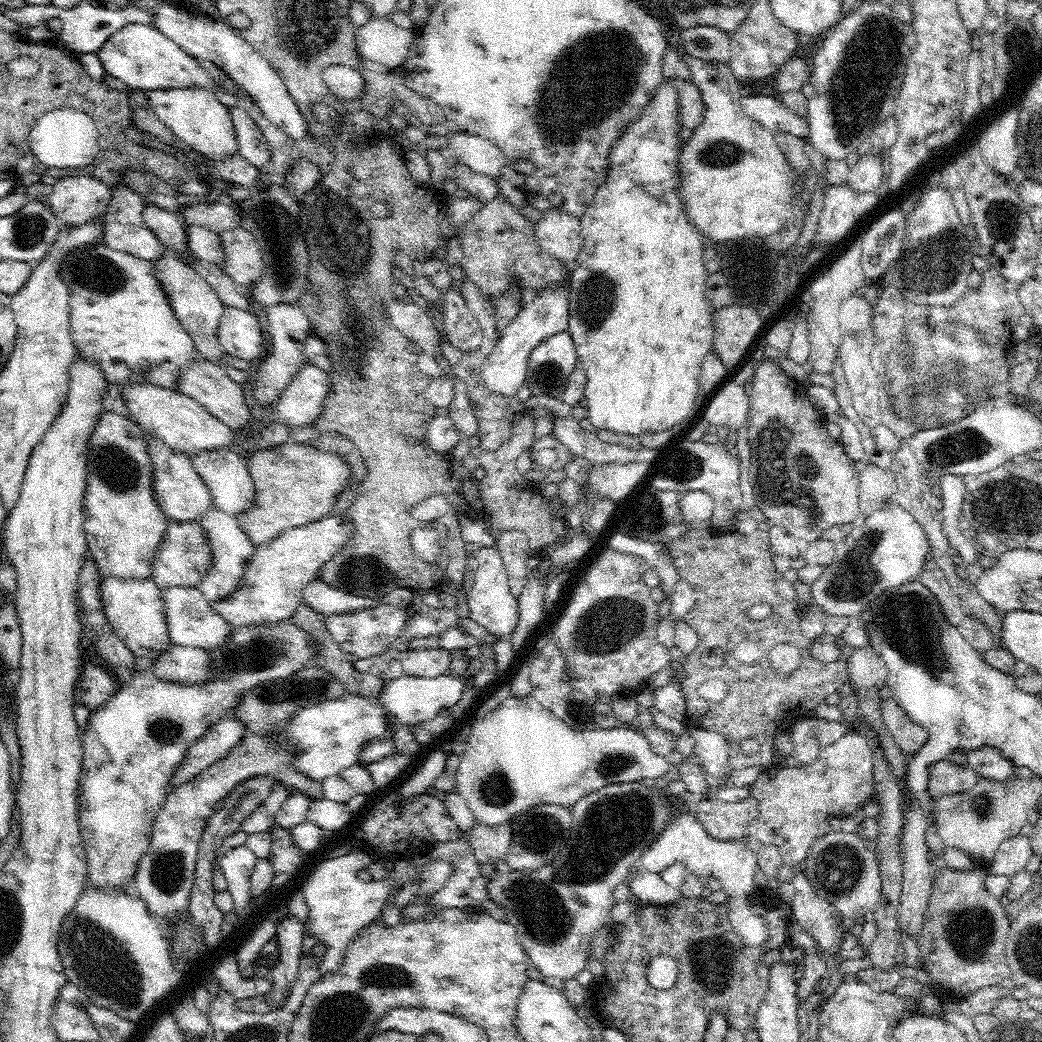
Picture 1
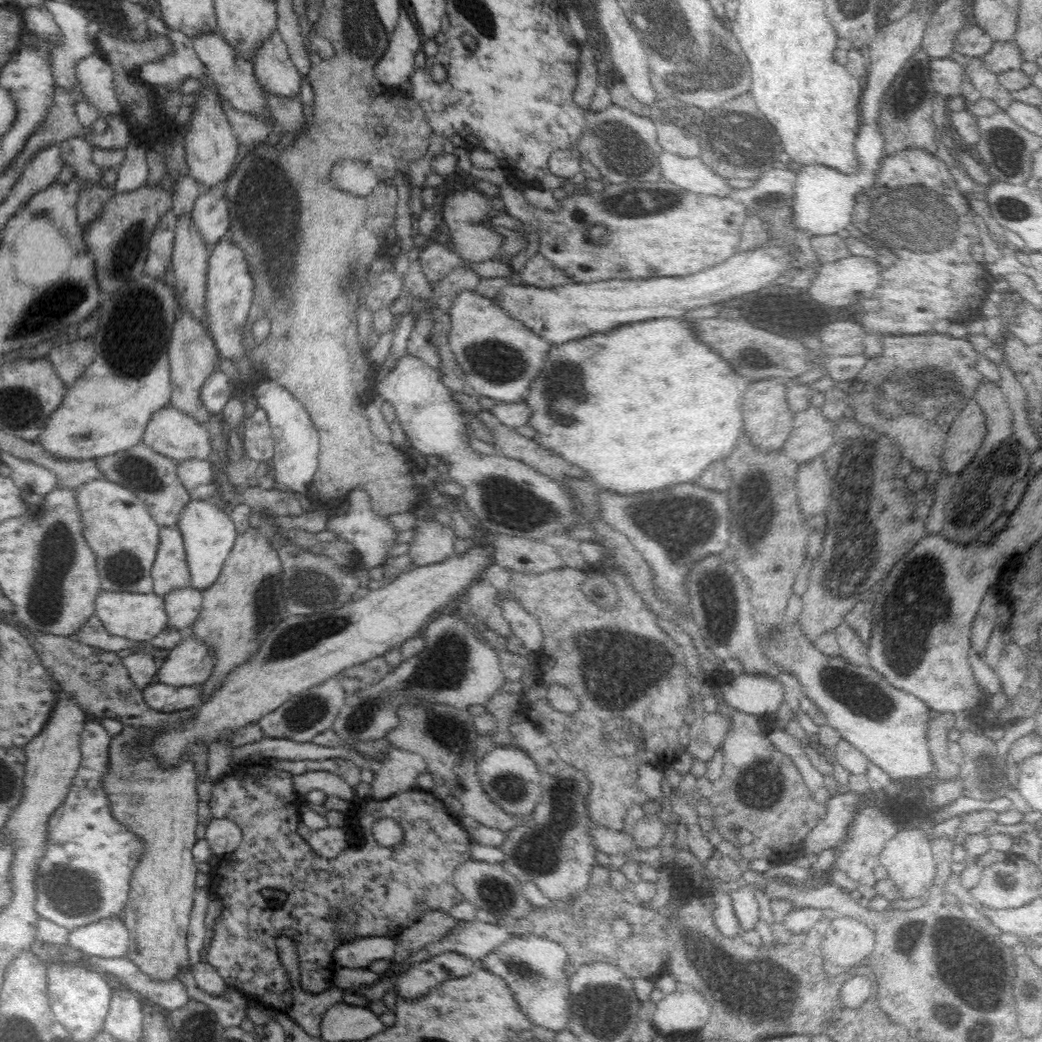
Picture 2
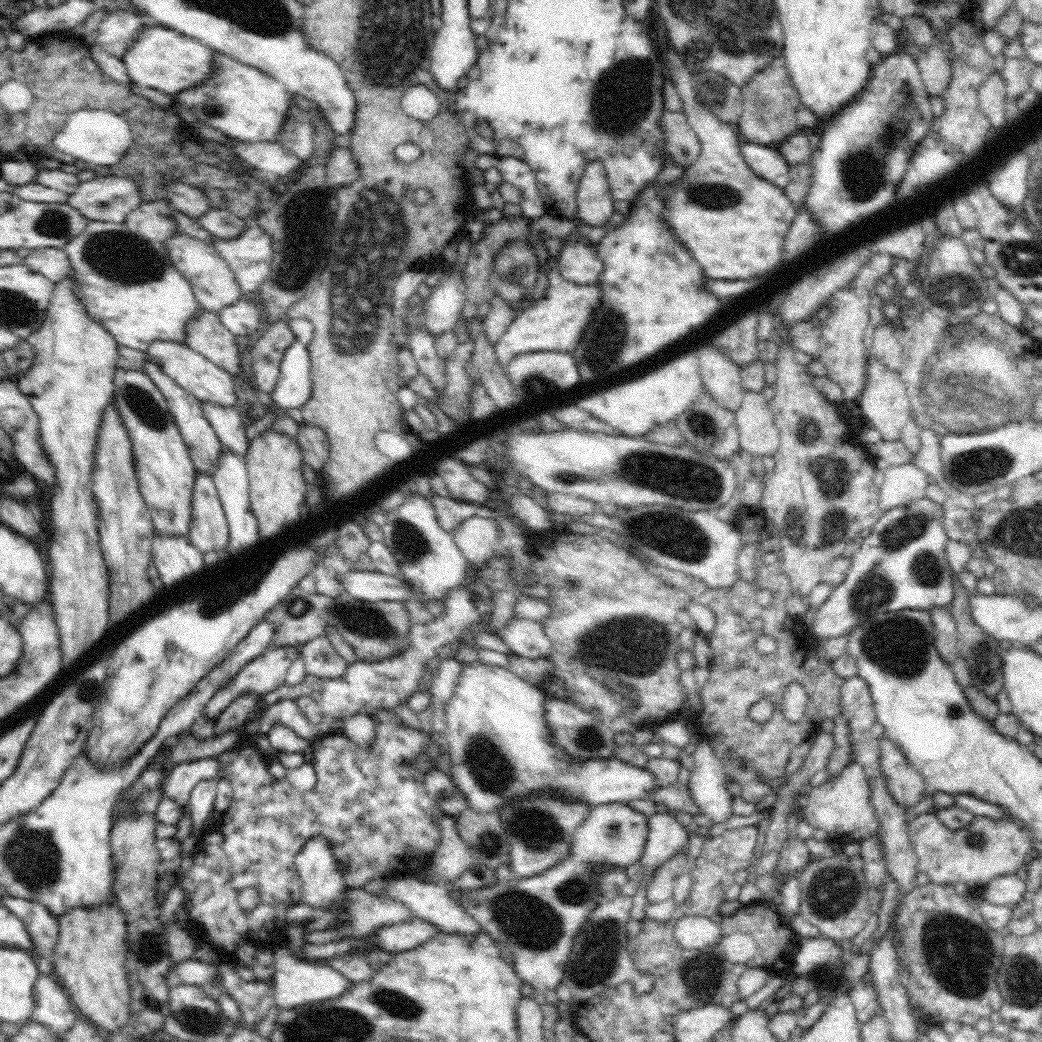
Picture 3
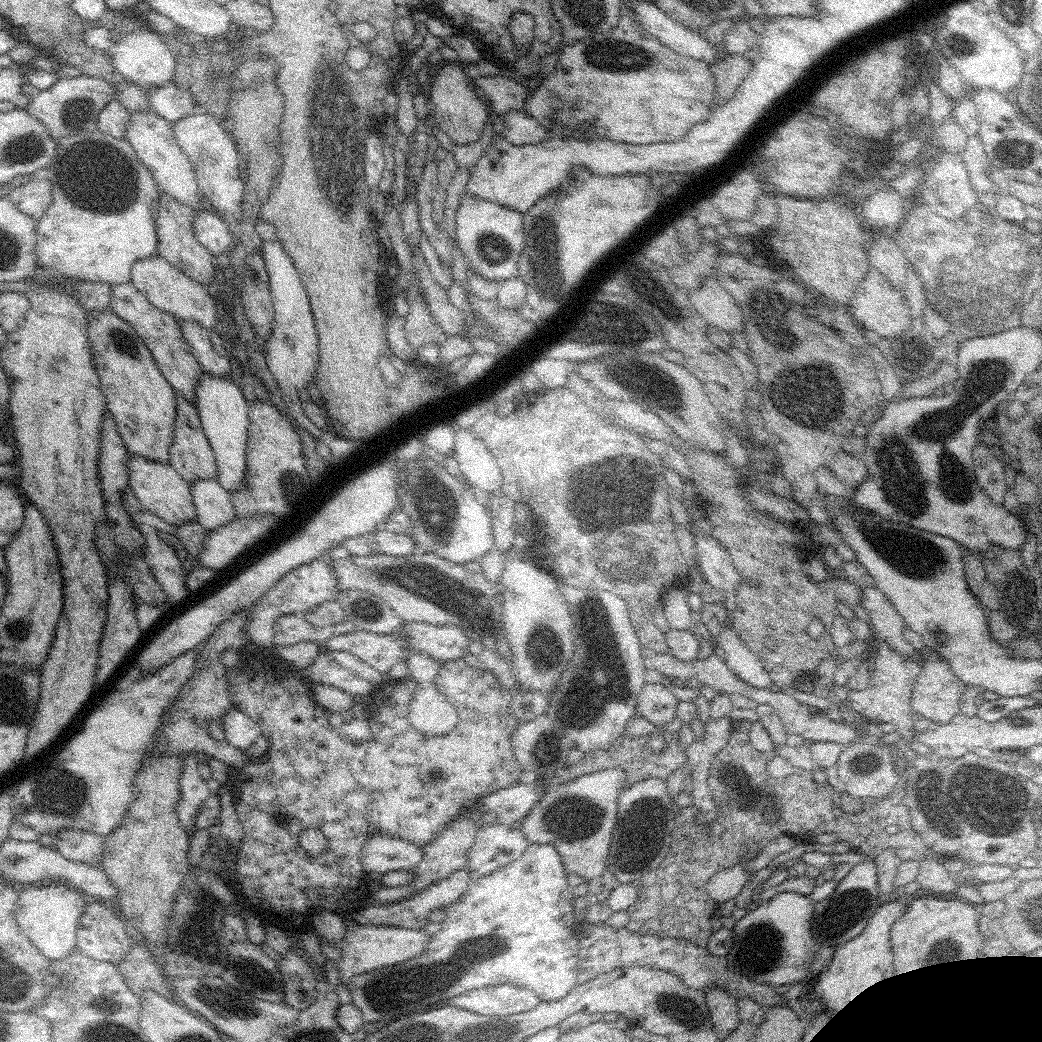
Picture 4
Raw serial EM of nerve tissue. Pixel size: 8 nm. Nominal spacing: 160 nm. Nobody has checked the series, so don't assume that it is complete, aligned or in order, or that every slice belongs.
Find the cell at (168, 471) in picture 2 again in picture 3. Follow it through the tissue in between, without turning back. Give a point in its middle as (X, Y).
(202, 442)

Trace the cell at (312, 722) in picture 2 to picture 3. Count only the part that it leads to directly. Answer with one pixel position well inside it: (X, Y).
(55, 850)

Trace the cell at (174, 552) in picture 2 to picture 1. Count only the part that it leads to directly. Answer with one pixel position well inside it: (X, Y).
(182, 557)

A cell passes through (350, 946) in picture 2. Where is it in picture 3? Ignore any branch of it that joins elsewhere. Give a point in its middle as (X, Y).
(323, 886)

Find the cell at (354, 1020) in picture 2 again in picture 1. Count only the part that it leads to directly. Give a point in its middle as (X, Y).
(341, 905)

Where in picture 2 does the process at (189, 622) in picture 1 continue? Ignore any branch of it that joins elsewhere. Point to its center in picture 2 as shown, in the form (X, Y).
(183, 603)

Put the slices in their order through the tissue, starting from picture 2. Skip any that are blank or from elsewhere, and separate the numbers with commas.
2, 4, 3, 1

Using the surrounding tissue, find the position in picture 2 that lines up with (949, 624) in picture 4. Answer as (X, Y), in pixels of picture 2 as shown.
(917, 773)

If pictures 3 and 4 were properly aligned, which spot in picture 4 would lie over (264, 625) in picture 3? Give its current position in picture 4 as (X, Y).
(289, 580)

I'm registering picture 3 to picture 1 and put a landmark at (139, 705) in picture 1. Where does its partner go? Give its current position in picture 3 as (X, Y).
(163, 629)

